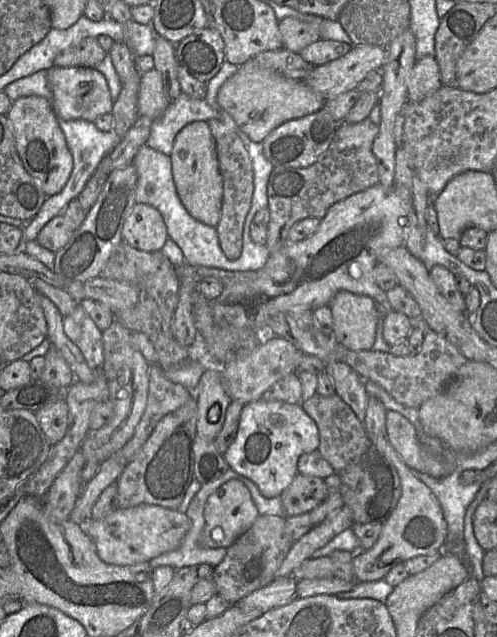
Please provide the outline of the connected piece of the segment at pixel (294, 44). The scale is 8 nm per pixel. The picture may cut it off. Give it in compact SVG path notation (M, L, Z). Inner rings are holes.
M286 17L278 22L283 48L298 53L321 39L319 26L303 22L297 18Z

